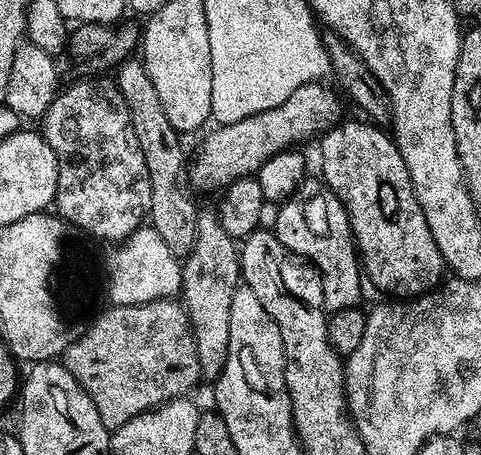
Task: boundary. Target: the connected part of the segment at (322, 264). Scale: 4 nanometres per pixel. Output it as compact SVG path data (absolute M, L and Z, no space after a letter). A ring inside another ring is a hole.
M307 178L290 199L281 201L279 208L282 209L274 220L272 231L288 250L317 268L322 279L322 306L327 313L359 307L364 272L360 267L350 219L342 203L334 197L334 191L321 179Z

